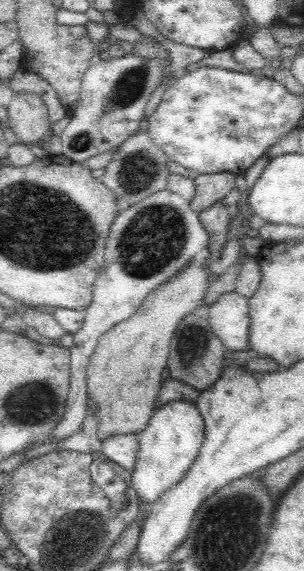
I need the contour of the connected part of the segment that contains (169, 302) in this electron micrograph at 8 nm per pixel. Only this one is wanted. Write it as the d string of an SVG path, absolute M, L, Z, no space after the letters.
M204 253L202 257L188 261L180 273L152 289L130 319L116 323L98 339L96 351L88 365L88 403L98 407L100 441L108 439L110 435L140 433L150 423L162 389L162 373L168 367L174 331L184 317L194 315L198 303L206 299L208 287L212 285L210 275L214 273L210 265L206 265L208 257L210 255Z

